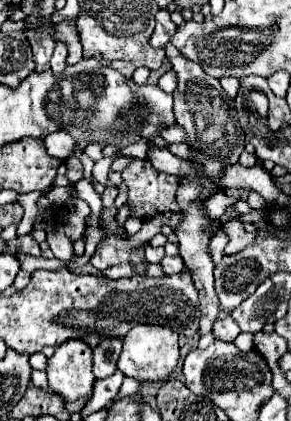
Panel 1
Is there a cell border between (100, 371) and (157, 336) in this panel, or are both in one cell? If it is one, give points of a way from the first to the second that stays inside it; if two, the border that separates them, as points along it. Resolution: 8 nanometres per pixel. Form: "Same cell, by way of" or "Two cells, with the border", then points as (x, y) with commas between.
Two cells, with the border (118, 370), (117, 361), (119, 360), (119, 355), (122, 351), (122, 338)

